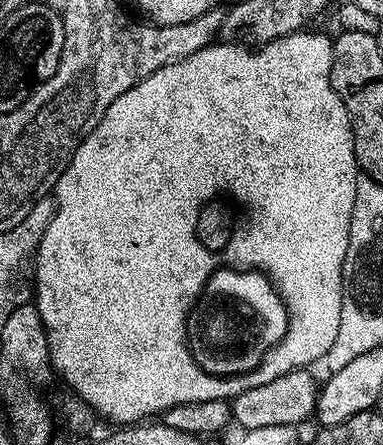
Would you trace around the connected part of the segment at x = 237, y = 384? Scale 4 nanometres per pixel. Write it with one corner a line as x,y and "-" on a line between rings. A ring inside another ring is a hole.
302,31
292,33
286,37
280,37
274,41
268,41
265,45
256,47
246,47
240,43
214,43
208,45
203,51
195,51
195,55
187,55
187,59
179,59
175,63
171,63
167,67
159,67
159,71
155,71
155,75
151,75
147,79
143,79
135,87
131,87
123,95
119,95
119,99
115,99
111,103
111,107
107,107
105,117
96,133
87,135
81,140
81,146
75,151
75,155
67,163
67,167
61,173
61,178
55,186
55,208
53,210
53,218
51,223
46,227
43,239
37,248
37,267
35,270
35,304
41,322
45,328
47,335
47,343
49,344
49,364
54,374
58,373
67,384
70,385
72,396
81,398
85,404
93,408
98,418
109,421
118,421
116,424
121,427
128,427
134,423
144,422
146,419
153,419
156,415
164,415
171,407
179,407
179,403
203,403
207,399
223,399
229,401
234,397
243,395
243,391
251,391
251,387
263,387
263,383
271,383
271,379
279,379
281,375
287,375
296,369
309,369
315,359
319,359
323,355
327,355
327,351
331,351
331,343
335,343
335,335
339,335
339,319
341,318
341,292
343,291
343,283
341,282
341,272
343,271
343,259
349,250
349,232
351,231
351,211
355,207
355,187
359,170
357,168
357,160
355,159
355,143
353,142
353,128
351,127
351,119
347,115
347,107
343,103
343,99
339,99
339,95
333,89
331,83
331,63
333,62
333,42
327,36
321,33
309,33
310,31
-
217,269
239,269
242,271
256,271
264,273
273,286
277,288
277,294
281,296
281,302
285,305
285,310
289,316
287,323
287,331
283,335
283,339
279,339
279,343
275,343
275,347
271,347
271,351
267,351
265,358
257,364
251,371
240,373
234,377
217,377
214,373
203,371
195,363
193,358
193,350
190,342
187,340
187,322
189,319
189,310
193,308
197,297
204,289
209,277

